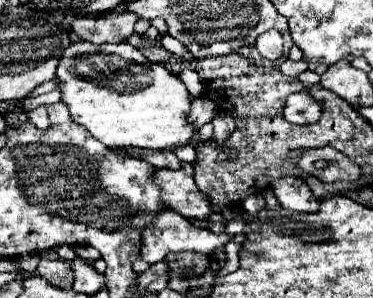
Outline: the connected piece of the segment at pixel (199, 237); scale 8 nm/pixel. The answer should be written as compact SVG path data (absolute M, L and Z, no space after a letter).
M163 209L163 213L159 213L159 217L155 217L155 221L151 221L151 225L147 225L147 229L143 229L143 249L141 249L141 259L149 265L163 261L163 257L167 253L179 253L179 251L197 251L197 253L207 253L211 255L215 249L223 249L227 245L227 241L231 241L231 237L227 233L213 233L209 229L201 229L195 227L189 219L181 217L179 213L171 211L171 209Z

